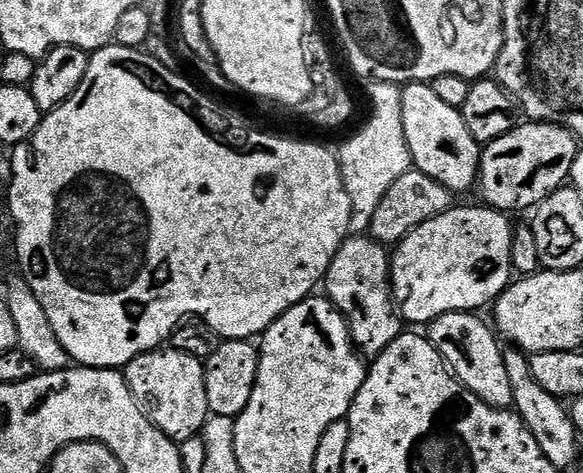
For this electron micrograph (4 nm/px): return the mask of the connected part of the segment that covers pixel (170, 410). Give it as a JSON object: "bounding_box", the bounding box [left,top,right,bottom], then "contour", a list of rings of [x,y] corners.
{"bounding_box":[122,347,210,443],"contour":[[[161,347],[138,355],[124,366],[122,372],[144,416],[170,440],[179,443],[203,430],[210,416],[206,403],[204,362],[194,359],[194,355],[182,355],[182,351],[177,349]]]}

